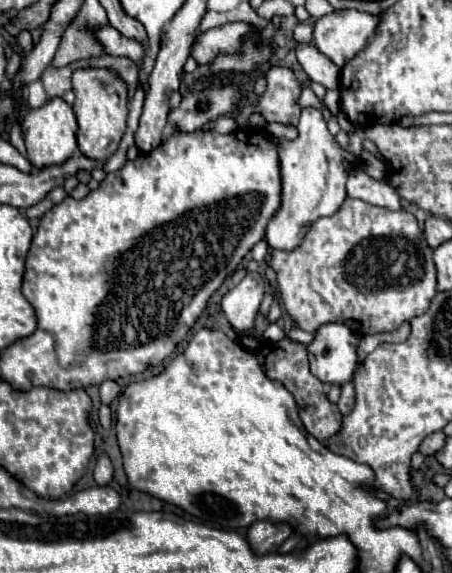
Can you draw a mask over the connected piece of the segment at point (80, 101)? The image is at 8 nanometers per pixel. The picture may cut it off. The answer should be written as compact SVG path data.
M85 68L85 70L75 70L73 72L73 92L75 92L75 102L73 102L73 112L77 116L79 124L79 150L83 156L93 158L93 160L107 160L115 150L107 150L111 140L117 138L117 144L125 132L125 122L127 122L127 86L125 82L117 76L117 72L109 68Z

